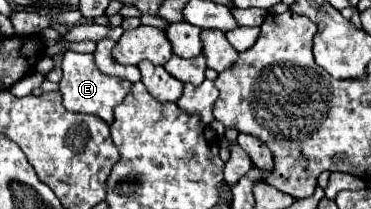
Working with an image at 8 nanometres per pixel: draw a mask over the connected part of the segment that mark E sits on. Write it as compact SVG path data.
M66 51L64 61L62 61L62 71L64 71L64 75L62 75L62 81L60 81L60 93L64 97L64 107L68 111L98 115L106 123L114 121L114 107L120 105L124 101L124 97L128 95L128 91L132 89L132 83L128 83L124 79L118 79L118 77L104 75L96 67L94 55Z

